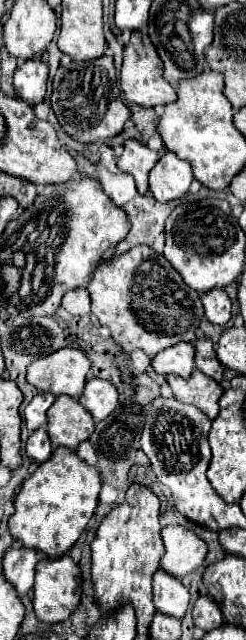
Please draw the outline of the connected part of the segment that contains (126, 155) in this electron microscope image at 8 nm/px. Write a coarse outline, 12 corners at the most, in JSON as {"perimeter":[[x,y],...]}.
{"perimeter":[[127,140],[117,168],[135,178],[139,194],[159,154],[143,142]]}

